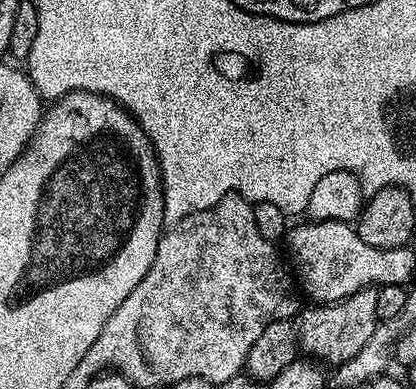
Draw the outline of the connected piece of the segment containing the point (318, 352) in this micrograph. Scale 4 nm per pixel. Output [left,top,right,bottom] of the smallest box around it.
[297,288,380,364]

